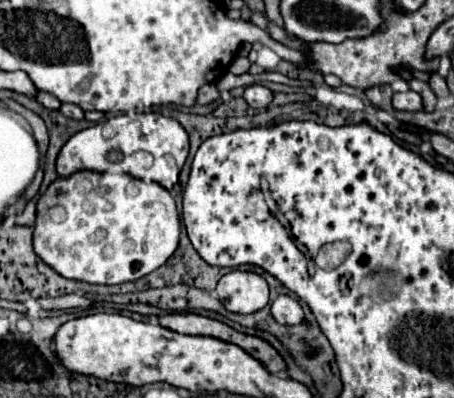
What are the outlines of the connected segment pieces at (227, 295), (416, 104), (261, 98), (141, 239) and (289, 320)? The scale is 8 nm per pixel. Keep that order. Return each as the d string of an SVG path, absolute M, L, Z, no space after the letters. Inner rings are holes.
M232 270L220 278L216 296L226 310L236 314L252 314L268 304L268 284L254 272Z
M408 90L408 92L404 92L404 94L394 94L394 98L392 98L392 106L396 108L396 110L408 110L408 112L418 112L418 110L422 110L422 98L420 98L420 94L416 94L414 90Z
M252 84L252 86L246 86L246 92L244 92L244 100L252 106L252 108L258 108L258 110L264 110L266 106L270 106L274 98L274 92L270 92L266 86L262 84Z
M76 172L70 178L58 178L56 182L52 182L50 188L44 192L44 196L38 200L38 214L36 214L36 224L34 224L34 250L38 252L38 256L48 266L52 266L64 278L90 282L90 284L124 284L124 282L138 280L138 278L150 274L152 270L160 268L176 252L178 236L180 236L180 216L178 216L178 210L176 210L176 202L172 198L172 194L166 188L162 188L160 184L146 184L146 182L132 178L132 176L126 176L126 174Z
M278 296L272 302L272 316L278 324L300 324L304 318L300 304L290 296Z

